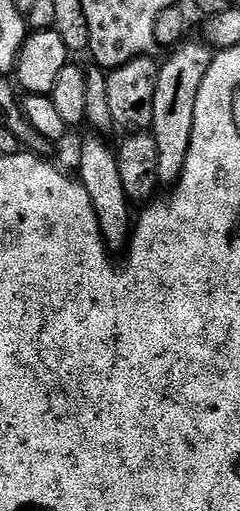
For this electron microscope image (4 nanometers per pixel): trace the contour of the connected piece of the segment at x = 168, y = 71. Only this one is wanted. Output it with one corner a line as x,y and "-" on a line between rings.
191,41
177,46
168,60
160,63
158,89
154,89
154,121
150,134
158,145
158,177
161,184
175,185
182,177
186,153
190,153
190,137
194,133
194,105
198,105
198,89
206,81
206,73
214,58
207,46

